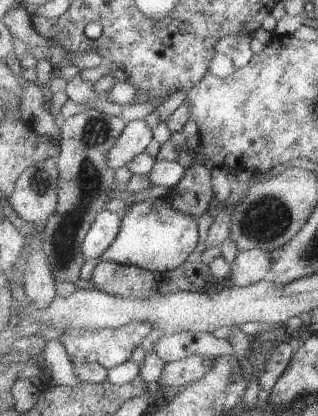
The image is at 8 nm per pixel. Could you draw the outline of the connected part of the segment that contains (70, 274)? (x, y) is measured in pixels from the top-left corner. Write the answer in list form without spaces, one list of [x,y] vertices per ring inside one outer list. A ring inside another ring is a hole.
[[[84,110],[80,114],[68,117],[61,128],[60,148],[61,156],[56,158],[59,167],[59,208],[48,221],[43,230],[42,238],[46,244],[43,247],[48,258],[52,273],[57,282],[76,282],[80,278],[80,270],[86,262],[82,254],[82,244],[84,238],[88,235],[90,228],[95,224],[96,218],[105,211],[105,205],[111,200],[111,193],[115,191],[116,180],[114,179],[114,170],[108,164],[108,154],[115,147],[116,140],[123,135],[127,128],[126,122],[122,118],[114,117],[98,110]]]

